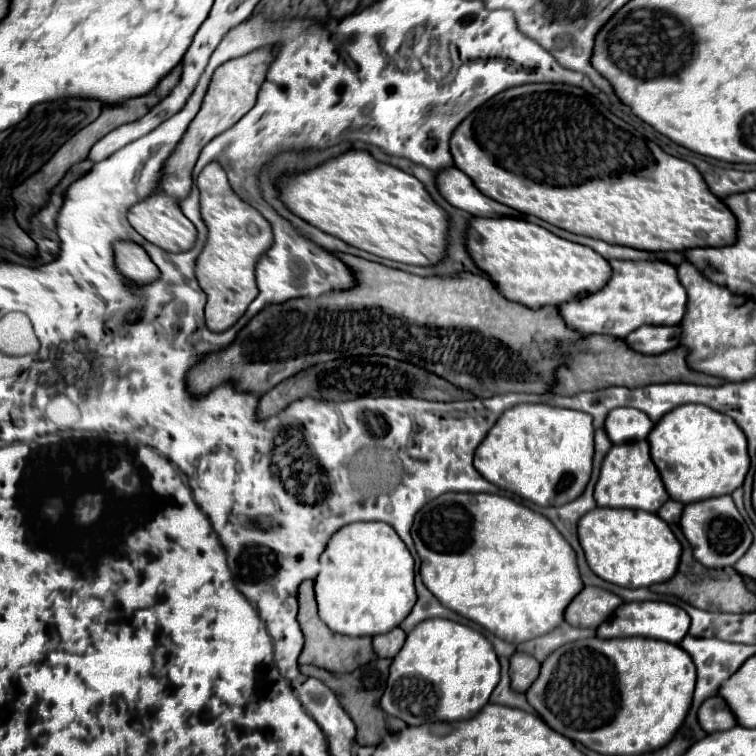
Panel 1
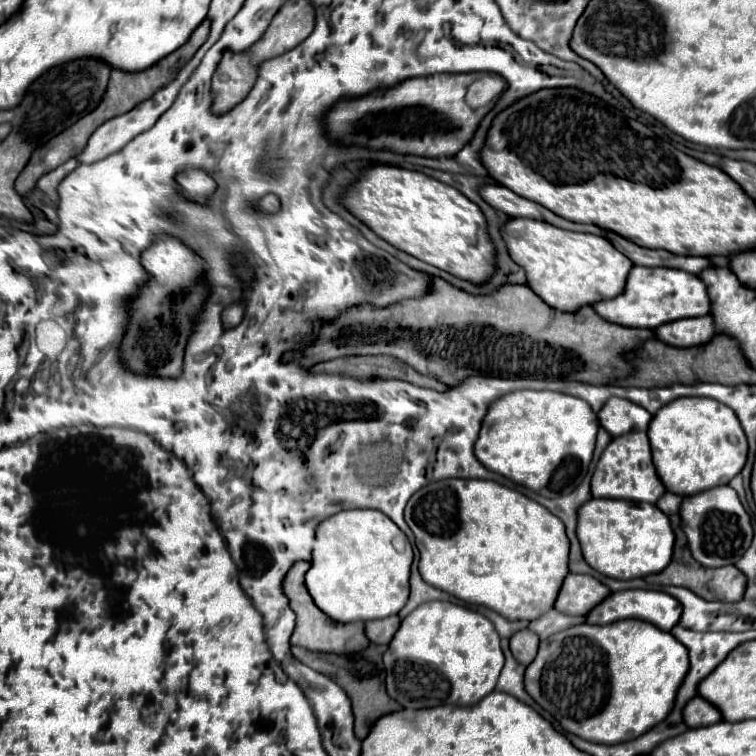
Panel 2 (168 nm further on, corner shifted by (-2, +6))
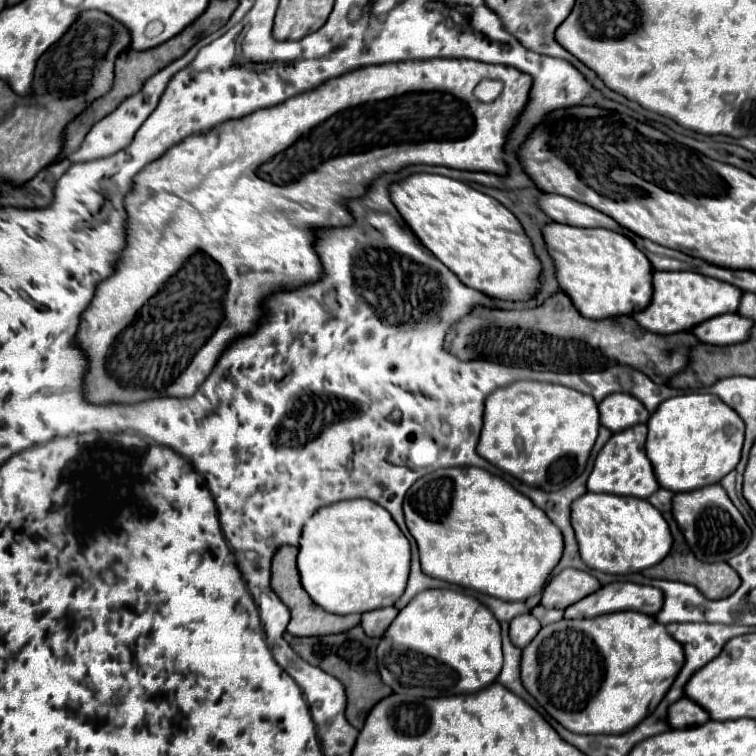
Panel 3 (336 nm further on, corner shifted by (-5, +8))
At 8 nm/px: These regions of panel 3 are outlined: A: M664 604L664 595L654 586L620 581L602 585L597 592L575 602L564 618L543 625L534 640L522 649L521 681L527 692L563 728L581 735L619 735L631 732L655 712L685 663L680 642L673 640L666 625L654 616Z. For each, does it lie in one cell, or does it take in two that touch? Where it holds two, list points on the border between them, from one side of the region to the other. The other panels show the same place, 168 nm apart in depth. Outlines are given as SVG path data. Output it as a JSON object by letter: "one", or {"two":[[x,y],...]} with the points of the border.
{"A":{"two":[[653,616],[637,610],[622,610],[599,615],[595,618],[564,618]]}}

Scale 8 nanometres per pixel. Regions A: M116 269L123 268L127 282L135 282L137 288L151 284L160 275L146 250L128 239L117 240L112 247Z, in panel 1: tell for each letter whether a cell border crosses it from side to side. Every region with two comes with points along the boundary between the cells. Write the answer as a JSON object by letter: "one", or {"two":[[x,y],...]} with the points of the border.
{"A":"one"}

